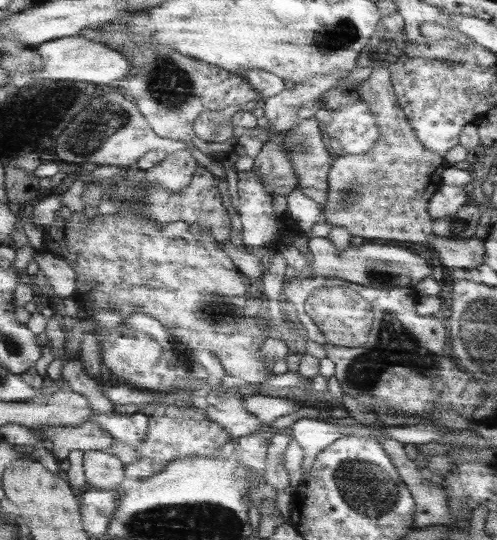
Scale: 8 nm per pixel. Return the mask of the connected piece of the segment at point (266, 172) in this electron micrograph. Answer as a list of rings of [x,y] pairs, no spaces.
[[[284,133],[267,137],[266,145],[254,158],[254,171],[261,177],[268,194],[286,196],[296,188],[296,176],[281,146]]]

